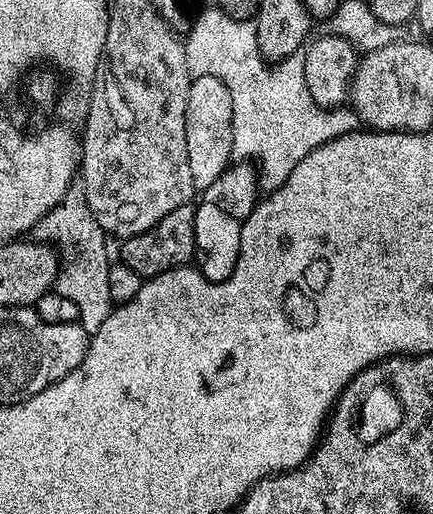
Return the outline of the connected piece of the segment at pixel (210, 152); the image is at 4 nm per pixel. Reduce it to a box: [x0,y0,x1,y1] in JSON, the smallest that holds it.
[185,76,233,191]

